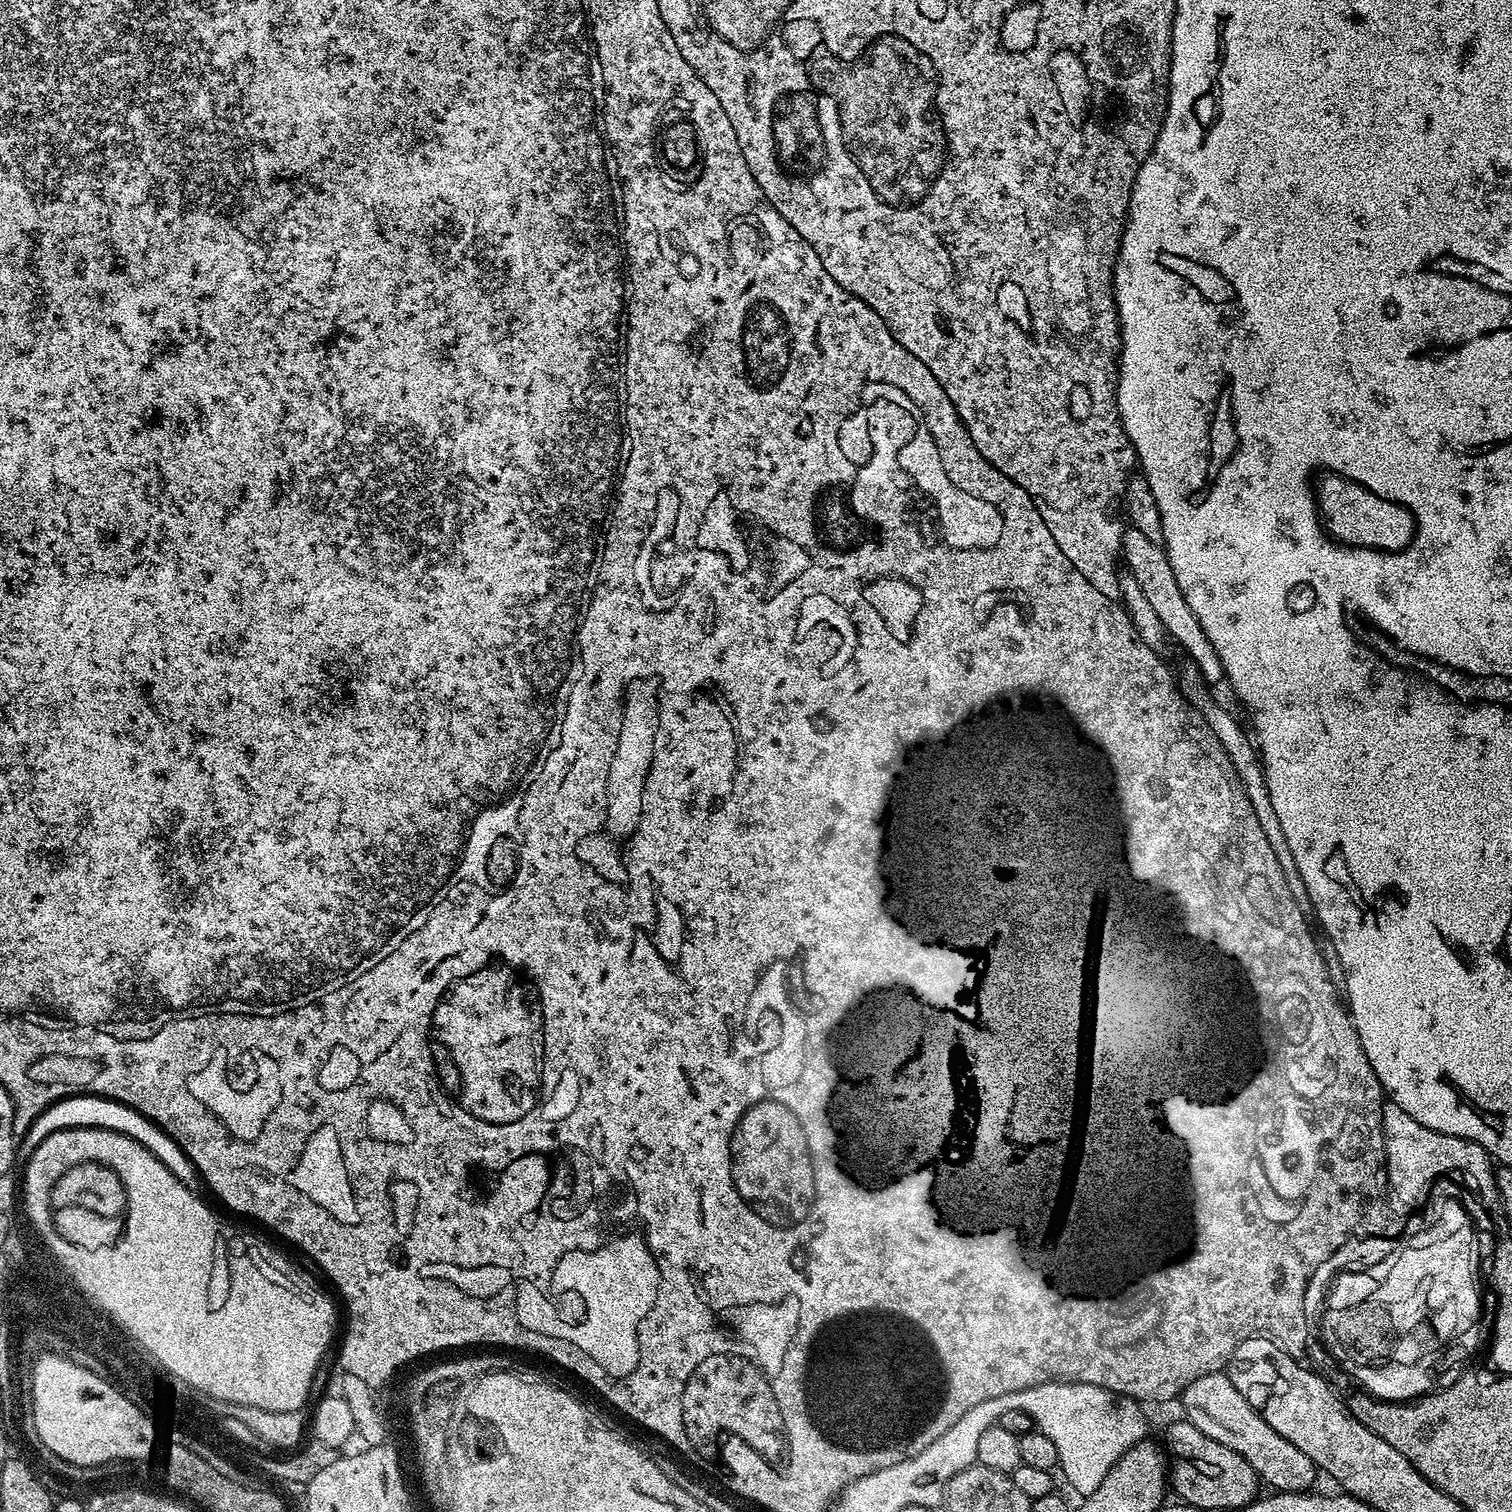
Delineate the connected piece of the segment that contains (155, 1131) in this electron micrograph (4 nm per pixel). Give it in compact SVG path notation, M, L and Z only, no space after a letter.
M72 1094L61 1097L34 1121L26 1135L19 1139L16 1149L17 1159L28 1160L46 1137L51 1133L60 1132L64 1128L100 1128L109 1132L122 1133L124 1136L130 1137L132 1141L138 1142L144 1149L150 1150L188 1189L192 1191L199 1189L199 1172L190 1162L189 1156L177 1146L173 1139L157 1127L152 1120L148 1120L141 1115L140 1112L134 1111L116 1100L106 1099L104 1096Z

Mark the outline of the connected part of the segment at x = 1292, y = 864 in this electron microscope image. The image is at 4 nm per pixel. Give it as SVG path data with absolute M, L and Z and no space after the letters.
M1253 798L1248 803L1252 808L1252 816L1256 816L1256 824L1260 824L1260 832L1264 832L1264 840L1268 840L1268 848L1272 851L1272 860L1276 860L1276 868L1280 868L1280 876L1284 876L1284 888L1288 888L1288 896L1292 896L1292 904L1296 904L1296 912L1300 912L1300 920L1304 923L1304 932L1308 932L1308 940L1312 940L1312 948L1316 948L1316 956L1320 956L1320 964L1324 964L1324 976L1328 976L1328 984L1332 984L1332 996L1336 996L1336 1004L1340 1004L1340 1012L1344 1012L1344 1020L1348 1020L1348 1028L1352 1028L1352 1036L1356 1036L1356 1044L1362 1044L1358 1034L1359 1025L1354 1022L1352 1013L1352 992L1346 991L1346 970L1344 960L1338 959L1335 942L1330 942L1330 933L1322 926L1320 908L1312 900L1312 892L1304 881L1304 872L1298 871L1296 852L1292 852L1288 832L1282 831L1280 812L1266 798Z

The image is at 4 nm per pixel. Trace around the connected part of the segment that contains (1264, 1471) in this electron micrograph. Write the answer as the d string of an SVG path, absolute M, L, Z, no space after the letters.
M1223 1371L1211 1372L1205 1376L1200 1376L1182 1393L1184 1400L1184 1412L1189 1424L1193 1424L1202 1434L1214 1438L1214 1442L1222 1442L1222 1446L1230 1446L1250 1466L1254 1466L1257 1477L1269 1484L1269 1489L1276 1492L1306 1492L1313 1487L1318 1469L1315 1462L1306 1458L1294 1442L1286 1442L1274 1426L1267 1424L1263 1415L1230 1382L1230 1378Z

